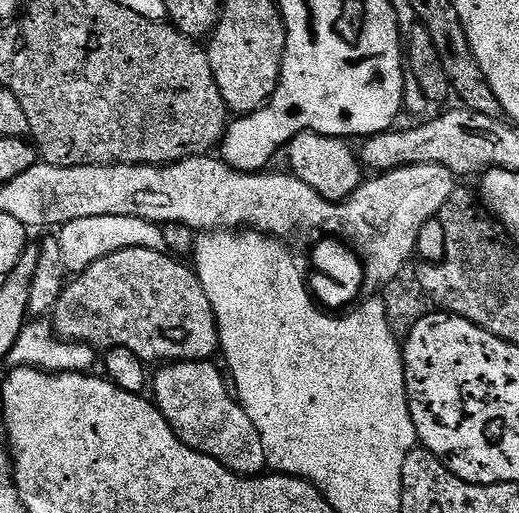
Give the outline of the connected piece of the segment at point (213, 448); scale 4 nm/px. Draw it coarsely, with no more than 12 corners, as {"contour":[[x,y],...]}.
{"contour":[[214,360],[173,361],[153,403],[193,451],[267,469],[253,419]]}

